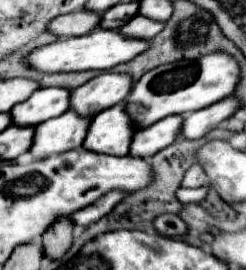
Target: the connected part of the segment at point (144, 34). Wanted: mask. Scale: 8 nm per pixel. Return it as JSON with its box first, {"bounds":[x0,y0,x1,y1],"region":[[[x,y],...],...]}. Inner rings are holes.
{"bounds":[118,16,162,40],"region":[[[134,16],[130,22],[126,22],[126,26],[122,26],[118,32],[124,38],[138,38],[138,40],[152,40],[160,30],[162,30],[162,22],[154,22],[154,20],[146,20],[142,16]]]}

